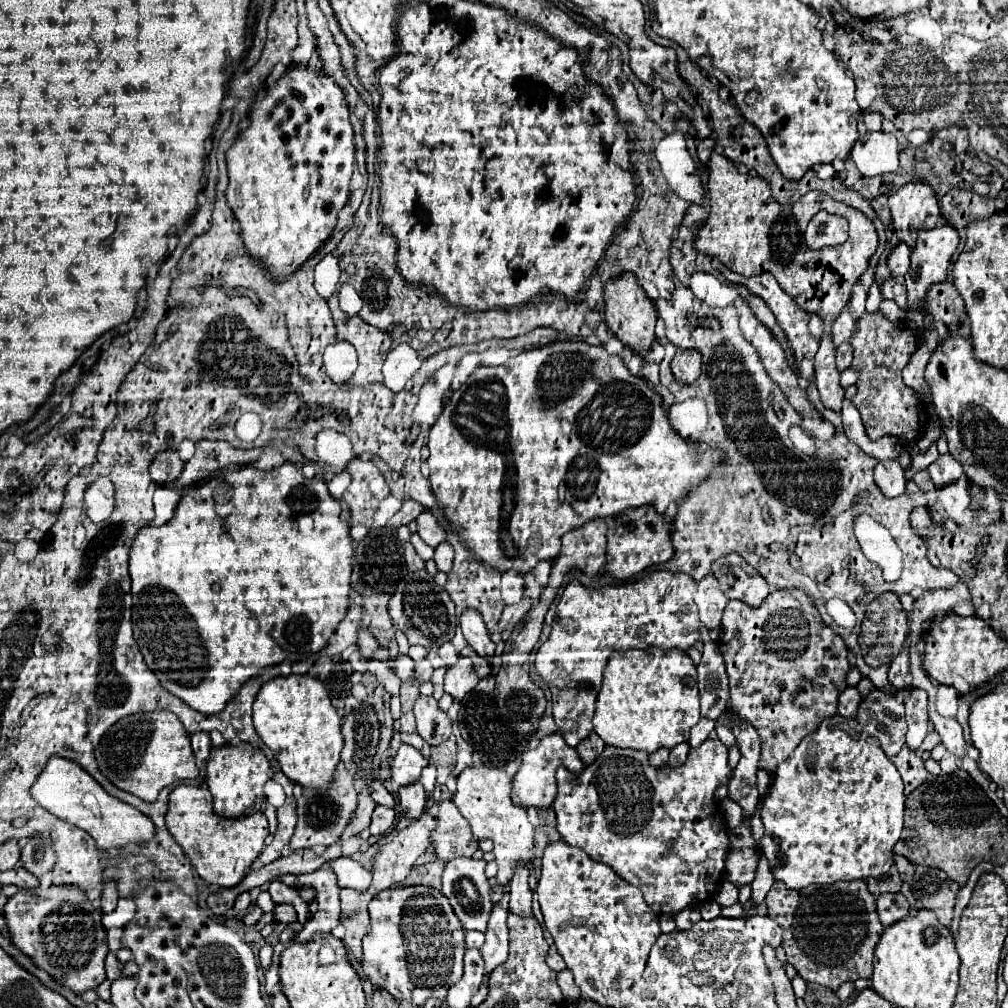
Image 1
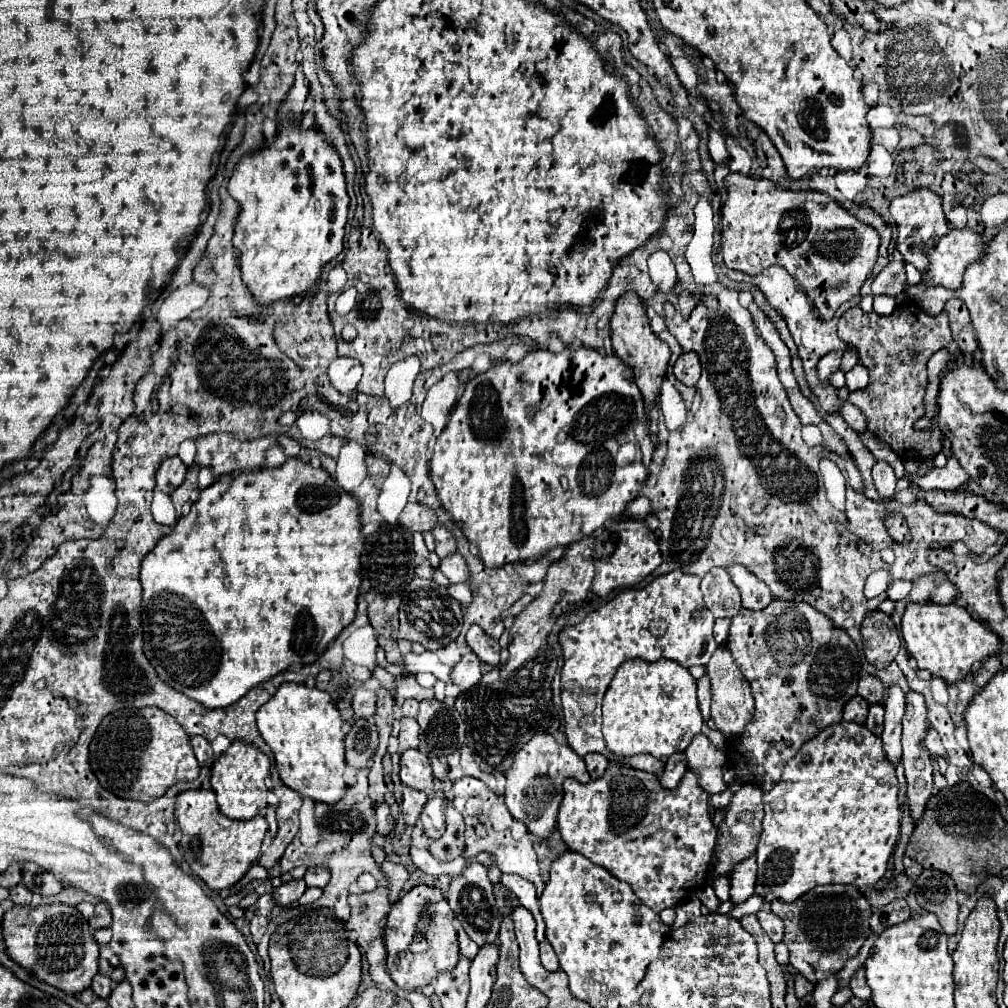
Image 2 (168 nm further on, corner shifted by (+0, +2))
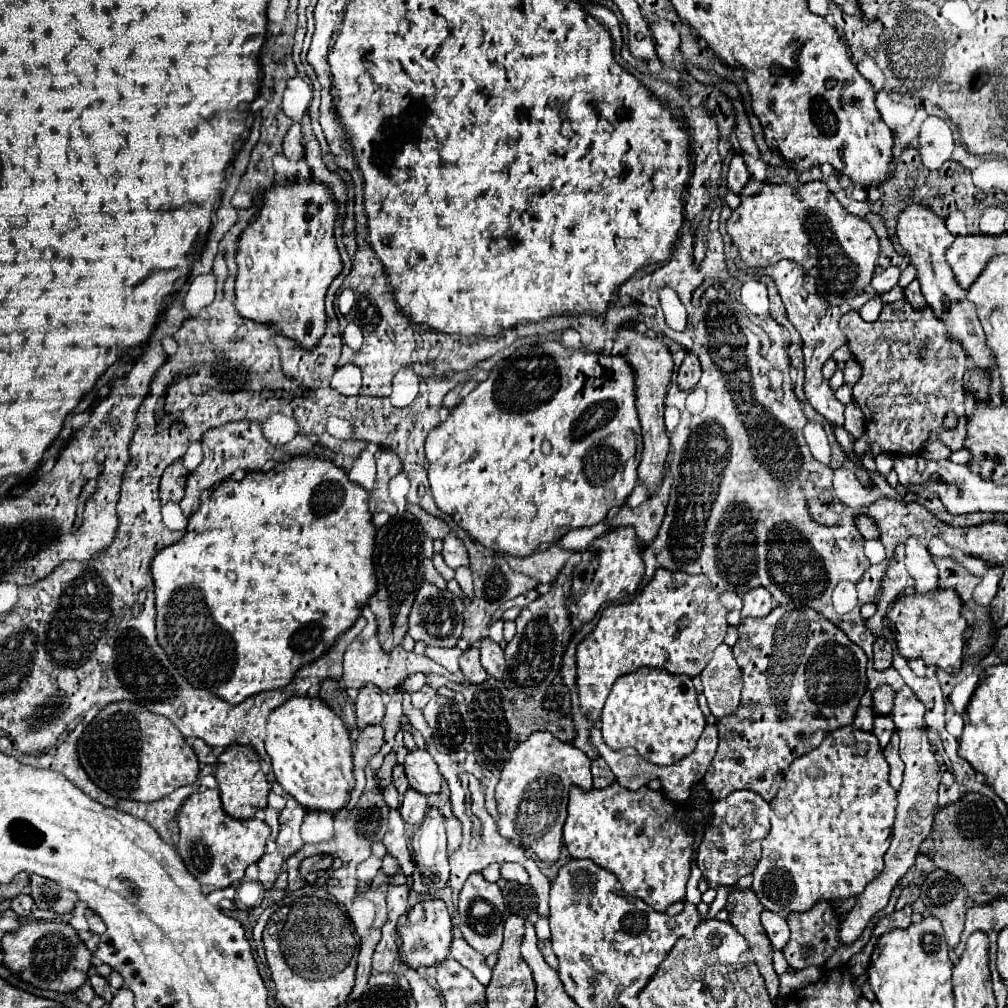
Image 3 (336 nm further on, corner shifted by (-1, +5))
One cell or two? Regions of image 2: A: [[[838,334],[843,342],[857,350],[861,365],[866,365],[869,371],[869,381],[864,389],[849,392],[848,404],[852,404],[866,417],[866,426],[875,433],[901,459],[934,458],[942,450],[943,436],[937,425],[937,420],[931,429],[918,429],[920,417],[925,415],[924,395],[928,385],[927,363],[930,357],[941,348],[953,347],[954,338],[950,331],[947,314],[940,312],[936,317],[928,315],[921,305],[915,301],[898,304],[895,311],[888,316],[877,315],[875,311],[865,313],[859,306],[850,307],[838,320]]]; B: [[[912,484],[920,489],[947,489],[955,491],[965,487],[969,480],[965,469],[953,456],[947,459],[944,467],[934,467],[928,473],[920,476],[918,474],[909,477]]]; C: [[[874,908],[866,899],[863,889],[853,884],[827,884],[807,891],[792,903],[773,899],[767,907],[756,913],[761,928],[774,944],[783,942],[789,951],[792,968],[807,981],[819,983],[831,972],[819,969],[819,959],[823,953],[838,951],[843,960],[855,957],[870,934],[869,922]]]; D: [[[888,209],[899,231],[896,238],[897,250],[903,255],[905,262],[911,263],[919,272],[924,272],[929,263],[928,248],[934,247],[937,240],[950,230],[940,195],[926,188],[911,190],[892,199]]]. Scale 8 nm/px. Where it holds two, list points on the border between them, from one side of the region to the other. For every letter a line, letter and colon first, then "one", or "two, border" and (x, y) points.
A: one
B: one
C: two, border (766, 907), (783, 923), (782, 941)
D: one

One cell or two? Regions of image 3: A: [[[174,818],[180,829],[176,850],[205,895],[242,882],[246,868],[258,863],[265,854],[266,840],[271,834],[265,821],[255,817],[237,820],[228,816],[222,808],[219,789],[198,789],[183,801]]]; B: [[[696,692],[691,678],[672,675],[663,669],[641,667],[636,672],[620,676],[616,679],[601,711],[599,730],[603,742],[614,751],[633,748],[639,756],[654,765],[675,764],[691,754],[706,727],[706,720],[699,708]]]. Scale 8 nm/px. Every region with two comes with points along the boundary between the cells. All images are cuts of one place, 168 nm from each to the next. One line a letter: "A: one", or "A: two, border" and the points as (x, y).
A: one
B: one

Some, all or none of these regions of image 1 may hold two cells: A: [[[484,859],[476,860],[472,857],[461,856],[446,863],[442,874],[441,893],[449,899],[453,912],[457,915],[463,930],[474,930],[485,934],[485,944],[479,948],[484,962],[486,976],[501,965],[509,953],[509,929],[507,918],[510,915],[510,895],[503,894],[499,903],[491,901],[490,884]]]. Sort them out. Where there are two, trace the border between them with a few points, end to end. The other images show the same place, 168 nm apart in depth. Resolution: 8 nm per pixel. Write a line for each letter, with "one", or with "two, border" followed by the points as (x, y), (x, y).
A: two, border (494, 903), (488, 917), (485, 933)

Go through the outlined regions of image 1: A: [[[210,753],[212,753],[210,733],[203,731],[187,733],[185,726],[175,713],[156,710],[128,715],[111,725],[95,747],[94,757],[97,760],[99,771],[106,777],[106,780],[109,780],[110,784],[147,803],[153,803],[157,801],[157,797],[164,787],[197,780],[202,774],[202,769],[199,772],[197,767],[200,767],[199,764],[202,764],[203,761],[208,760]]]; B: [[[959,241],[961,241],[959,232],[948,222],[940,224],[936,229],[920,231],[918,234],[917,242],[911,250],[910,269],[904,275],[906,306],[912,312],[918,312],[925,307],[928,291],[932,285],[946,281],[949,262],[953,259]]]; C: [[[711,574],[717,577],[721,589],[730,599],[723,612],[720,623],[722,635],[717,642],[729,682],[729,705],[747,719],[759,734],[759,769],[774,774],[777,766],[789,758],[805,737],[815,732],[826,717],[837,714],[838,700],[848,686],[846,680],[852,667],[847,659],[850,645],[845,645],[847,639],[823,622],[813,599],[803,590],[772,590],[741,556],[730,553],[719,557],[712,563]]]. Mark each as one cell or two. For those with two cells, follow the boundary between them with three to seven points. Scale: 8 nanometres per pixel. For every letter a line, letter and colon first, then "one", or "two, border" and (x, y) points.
A: two, border (190, 734), (191, 750), (195, 760), (199, 763)
B: one
C: two, border (772, 590), (756, 607), (737, 599), (730, 600)

